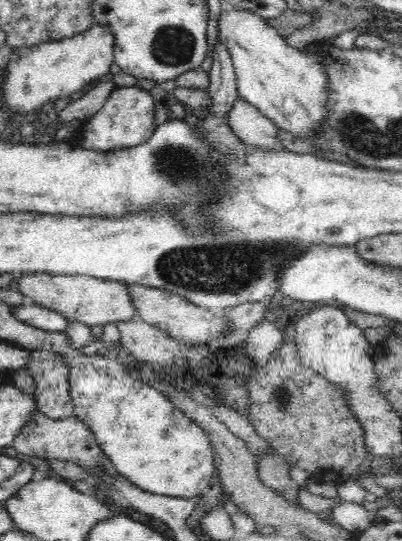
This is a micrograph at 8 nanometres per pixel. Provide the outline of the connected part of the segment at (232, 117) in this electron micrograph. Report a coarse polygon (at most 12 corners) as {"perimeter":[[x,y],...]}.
{"perimeter":[[238,98],[230,129],[244,143],[284,151],[277,125]]}

